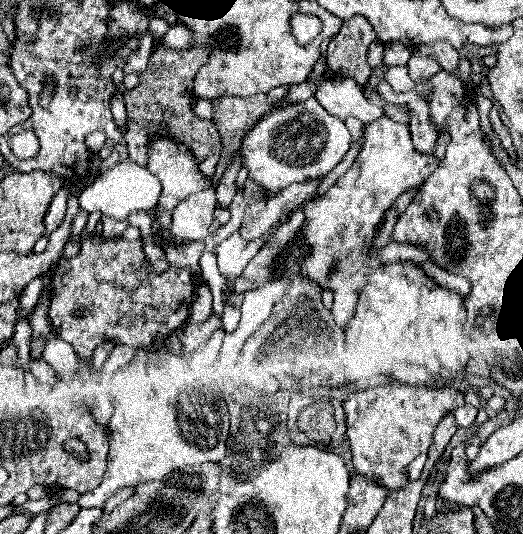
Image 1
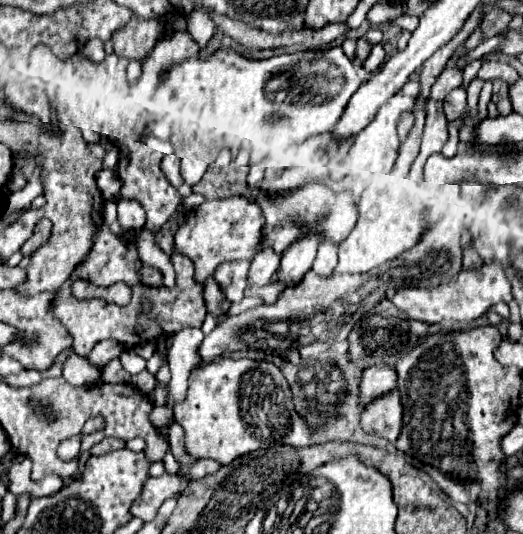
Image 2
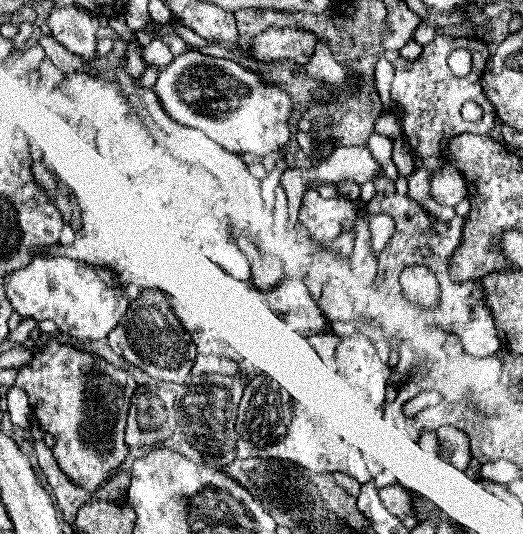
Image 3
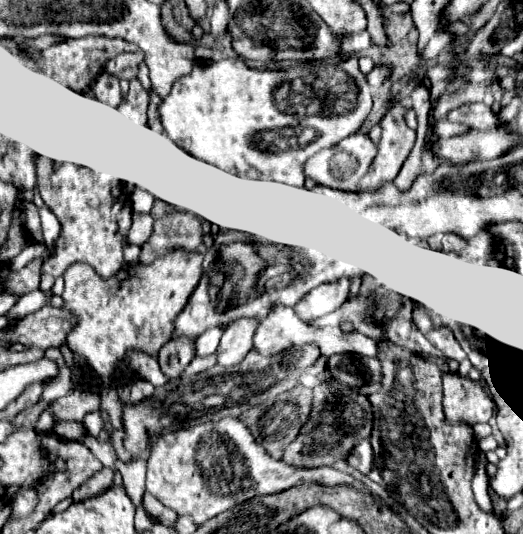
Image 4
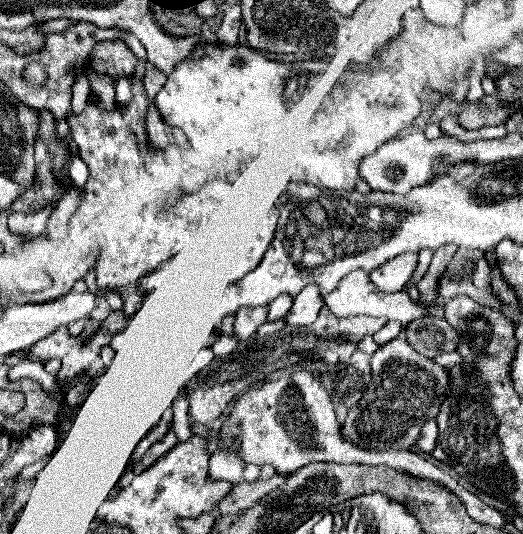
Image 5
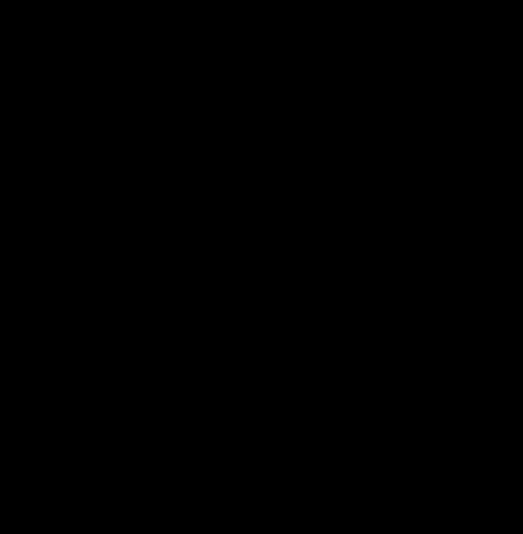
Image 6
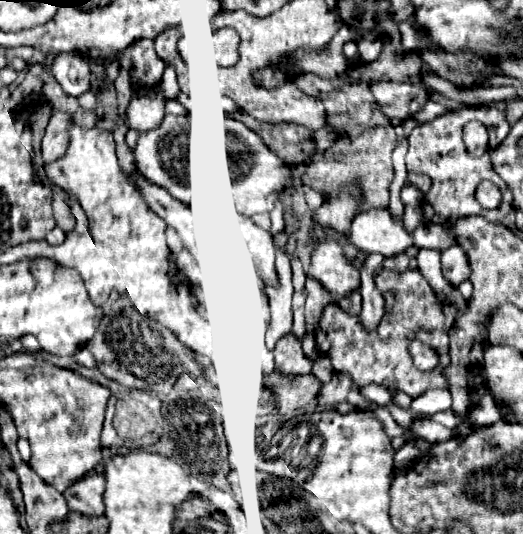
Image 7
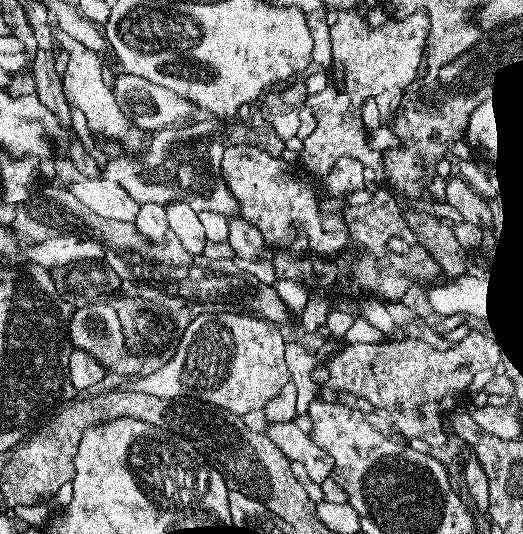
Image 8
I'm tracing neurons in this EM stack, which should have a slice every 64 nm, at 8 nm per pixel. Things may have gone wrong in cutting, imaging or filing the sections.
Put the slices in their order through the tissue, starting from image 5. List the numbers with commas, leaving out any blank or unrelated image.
5, 4, 8, 2, 3, 7, 1

